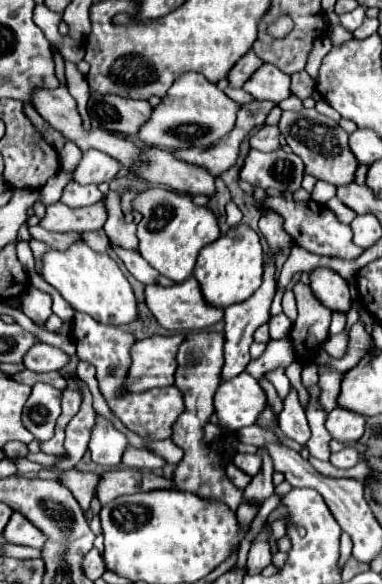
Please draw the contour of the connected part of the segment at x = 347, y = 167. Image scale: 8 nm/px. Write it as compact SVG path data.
M303 108L299 112L283 110L277 126L279 126L279 132L285 136L289 148L303 160L307 174L313 174L317 180L325 180L335 186L355 180L357 162L349 150L349 142L347 142L349 134L335 120L319 114L315 108L311 110Z

